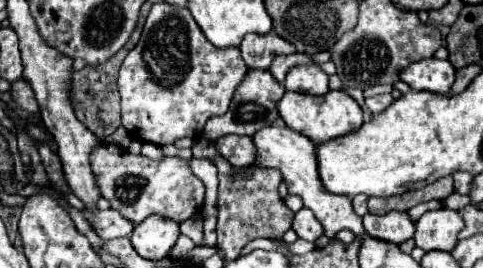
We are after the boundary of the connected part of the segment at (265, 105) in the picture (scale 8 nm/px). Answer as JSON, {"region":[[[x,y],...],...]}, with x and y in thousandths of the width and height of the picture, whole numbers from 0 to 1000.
{"region":[[[516,265],[503,295],[503,310],[491,325],[474,414],[458,437],[437,437],[429,451],[429,474],[420,481],[420,511],[429,526],[445,526],[462,504],[491,496],[491,504],[528,504],[528,489],[540,489],[553,466],[565,466],[578,437],[573,384],[590,354],[590,325],[582,310],[569,310],[569,287],[557,265]]]}

